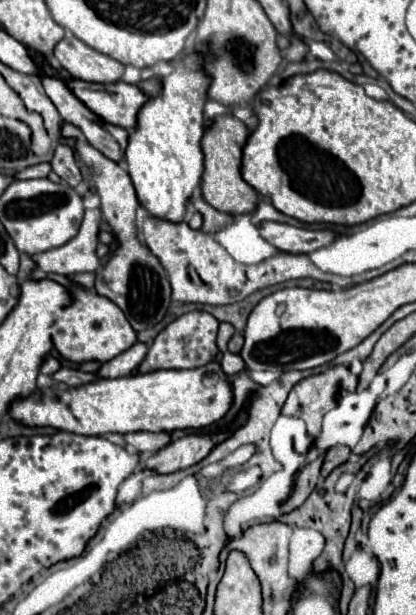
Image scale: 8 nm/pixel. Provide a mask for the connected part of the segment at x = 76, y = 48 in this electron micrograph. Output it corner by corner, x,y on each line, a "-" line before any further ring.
66,34
54,46
54,58
66,68
74,78
98,84
116,82
122,76
124,66
106,54
96,52
94,48
86,46
72,34

